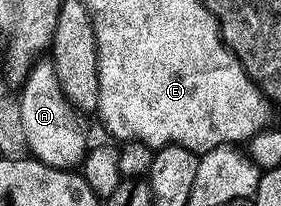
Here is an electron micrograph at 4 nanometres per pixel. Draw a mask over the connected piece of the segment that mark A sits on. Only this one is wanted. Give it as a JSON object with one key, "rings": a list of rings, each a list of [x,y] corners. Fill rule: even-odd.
{"rings":[[[40,60],[34,65],[28,78],[20,86],[17,101],[29,155],[62,171],[72,170],[81,165],[90,141],[88,142],[86,130],[80,122],[79,113],[74,111],[71,104],[64,98],[64,92],[60,88],[60,82],[57,81],[51,61]]]}

